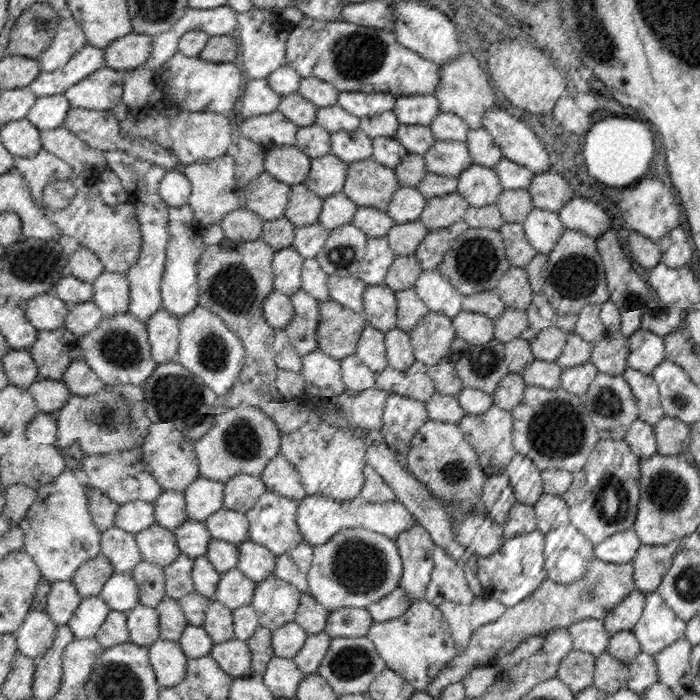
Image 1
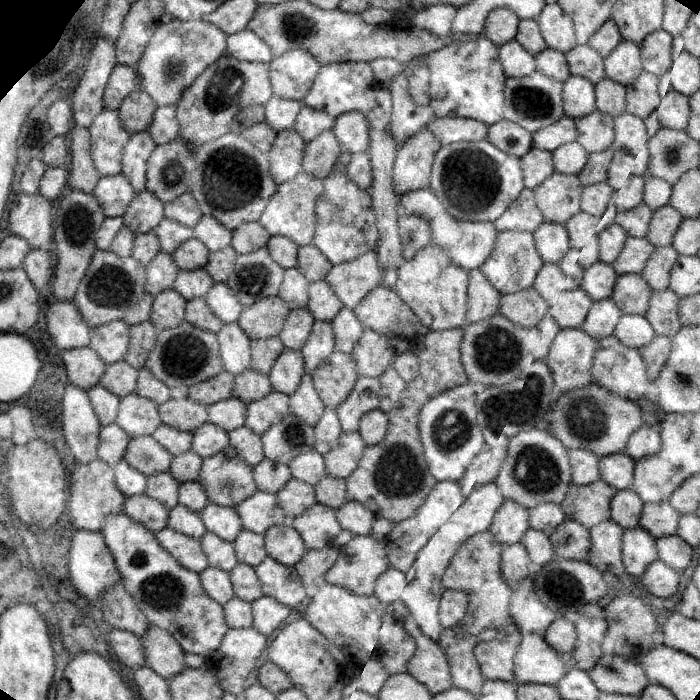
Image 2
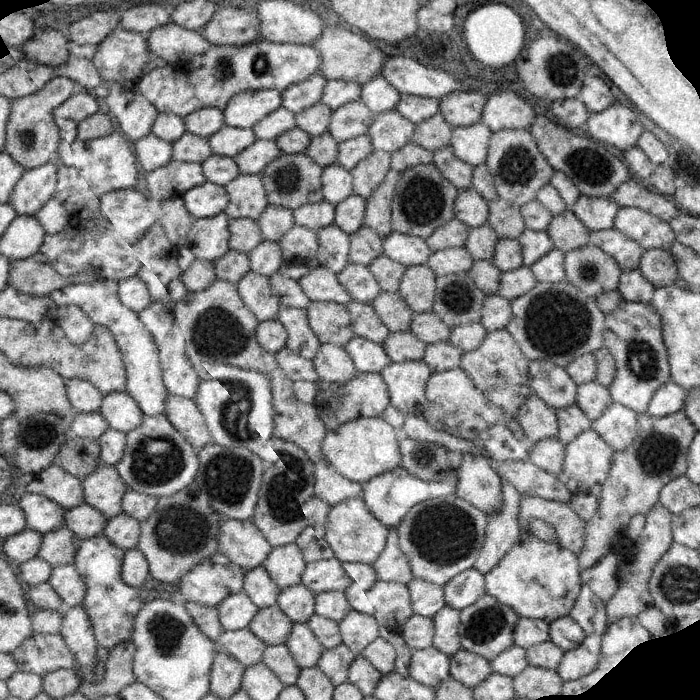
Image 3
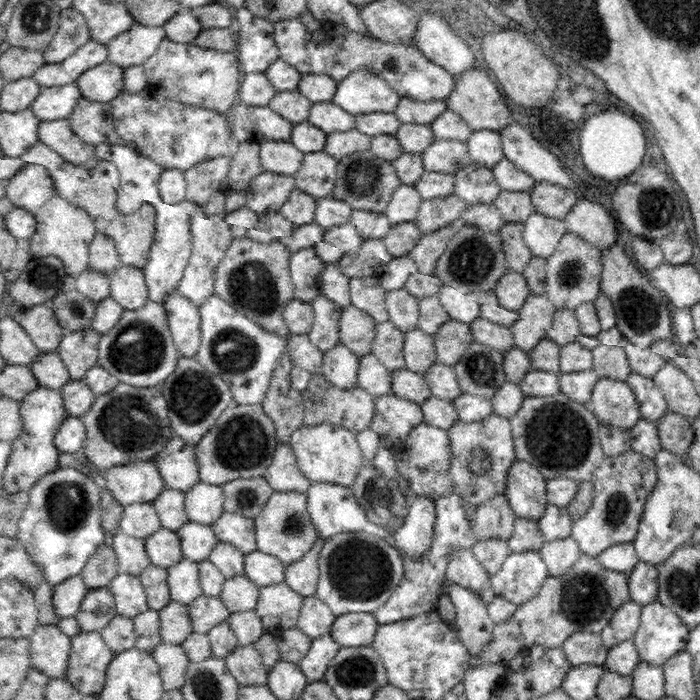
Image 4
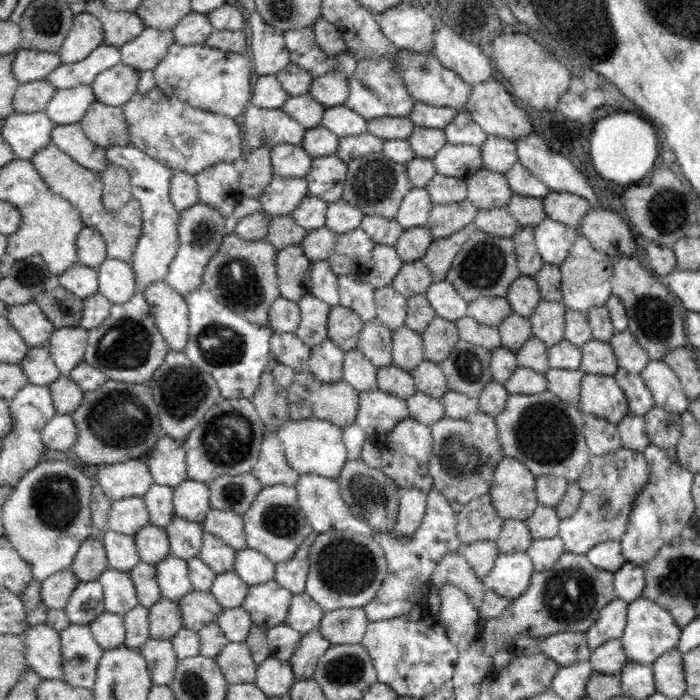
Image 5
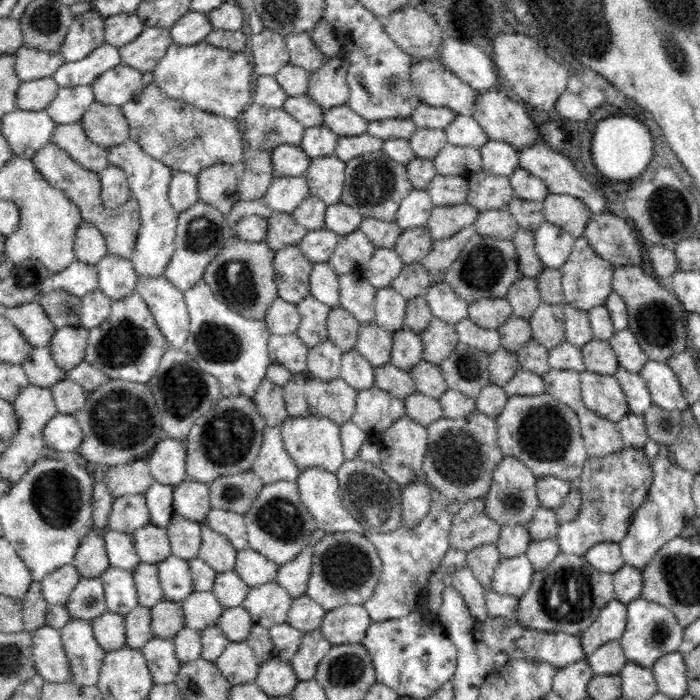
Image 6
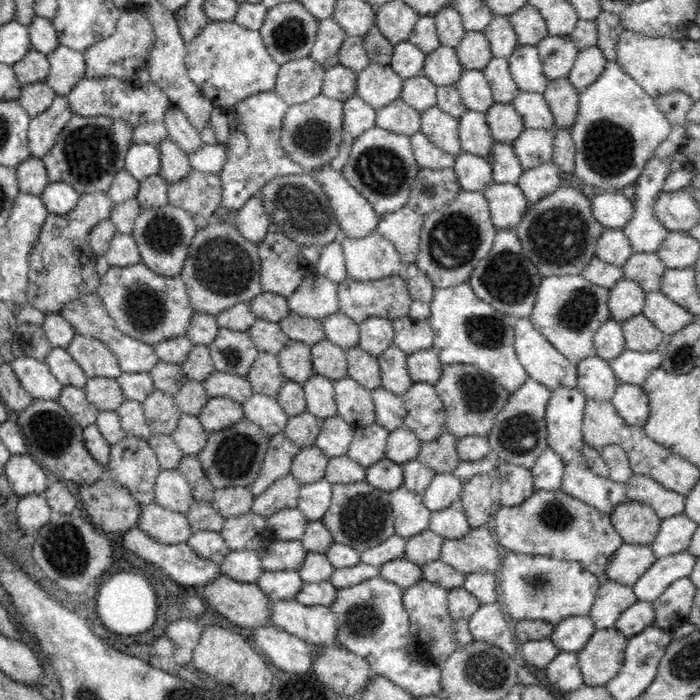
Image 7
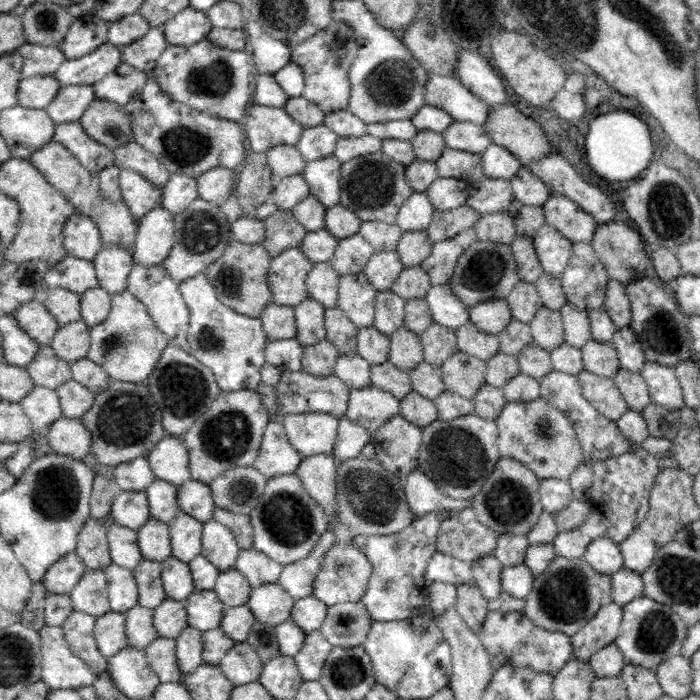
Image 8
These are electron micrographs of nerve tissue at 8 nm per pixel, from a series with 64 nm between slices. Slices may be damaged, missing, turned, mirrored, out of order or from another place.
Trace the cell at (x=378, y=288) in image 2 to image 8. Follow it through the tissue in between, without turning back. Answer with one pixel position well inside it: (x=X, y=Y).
(x=299, y=392)

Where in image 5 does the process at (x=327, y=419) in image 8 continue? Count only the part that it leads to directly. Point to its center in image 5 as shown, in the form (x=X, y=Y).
(x=313, y=446)

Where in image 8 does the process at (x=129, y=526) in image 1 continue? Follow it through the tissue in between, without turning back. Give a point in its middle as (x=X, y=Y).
(x=133, y=510)

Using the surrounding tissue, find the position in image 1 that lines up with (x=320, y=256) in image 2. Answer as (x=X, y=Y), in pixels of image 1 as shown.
(x=439, y=418)

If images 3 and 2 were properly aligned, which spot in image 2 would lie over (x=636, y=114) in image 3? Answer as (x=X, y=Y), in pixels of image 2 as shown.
(x=10, y=205)

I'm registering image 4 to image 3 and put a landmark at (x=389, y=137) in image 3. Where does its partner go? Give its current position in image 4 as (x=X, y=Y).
(x=473, y=188)

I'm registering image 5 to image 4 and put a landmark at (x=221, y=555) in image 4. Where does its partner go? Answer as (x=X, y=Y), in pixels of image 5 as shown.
(x=209, y=552)

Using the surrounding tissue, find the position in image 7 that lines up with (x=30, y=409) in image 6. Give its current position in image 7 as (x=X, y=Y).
(x=652, y=228)

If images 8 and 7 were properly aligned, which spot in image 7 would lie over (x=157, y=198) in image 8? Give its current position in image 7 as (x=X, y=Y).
(x=570, y=460)

